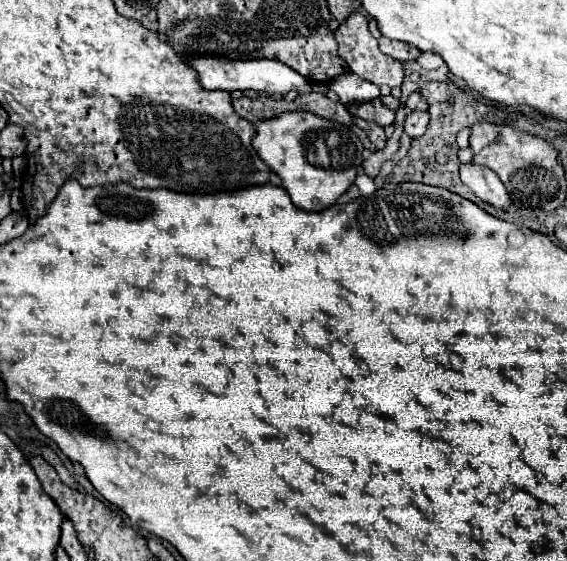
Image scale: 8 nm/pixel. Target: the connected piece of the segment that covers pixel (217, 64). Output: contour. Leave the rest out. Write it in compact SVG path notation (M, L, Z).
M194 57L194 61L186 61L188 65L192 65L198 71L198 77L204 85L204 89L224 89L224 91L246 91L246 89L254 89L254 91L264 91L270 95L284 95L288 91L296 91L298 95L306 95L312 91L312 85L294 69L278 63L278 61L270 61L270 59L262 59L262 61L226 61L222 57Z

